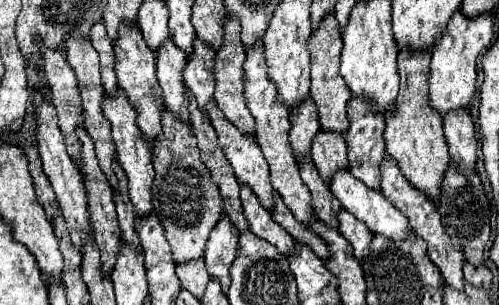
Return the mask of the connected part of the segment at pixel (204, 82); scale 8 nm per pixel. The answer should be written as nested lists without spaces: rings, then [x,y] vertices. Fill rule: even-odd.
[[[195,38],[193,52],[187,56],[187,66],[183,70],[183,82],[195,94],[201,112],[205,112],[205,104],[213,98],[213,64],[215,50],[207,42]]]

